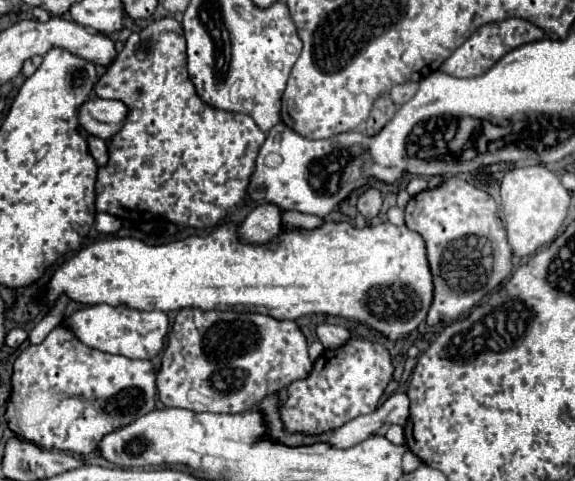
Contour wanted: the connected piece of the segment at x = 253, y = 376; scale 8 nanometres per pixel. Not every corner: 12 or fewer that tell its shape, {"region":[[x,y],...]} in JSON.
{"region":[[179,310],[165,406],[237,414],[307,378],[293,320]]}

